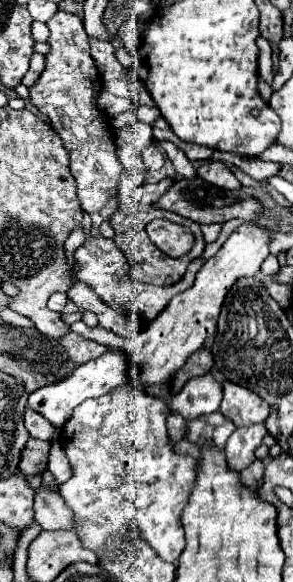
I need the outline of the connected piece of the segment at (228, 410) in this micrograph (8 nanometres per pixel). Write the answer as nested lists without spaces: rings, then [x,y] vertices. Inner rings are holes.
[[[224,381],[224,399],[220,403],[220,413],[228,417],[236,427],[246,427],[264,423],[270,413],[270,405],[250,389],[232,381]]]

